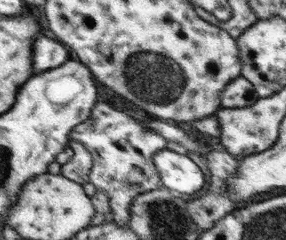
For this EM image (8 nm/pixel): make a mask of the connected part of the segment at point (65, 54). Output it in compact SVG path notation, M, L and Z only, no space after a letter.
M51 34L37 39L35 50L35 71L38 75L64 67L75 58L68 45Z

